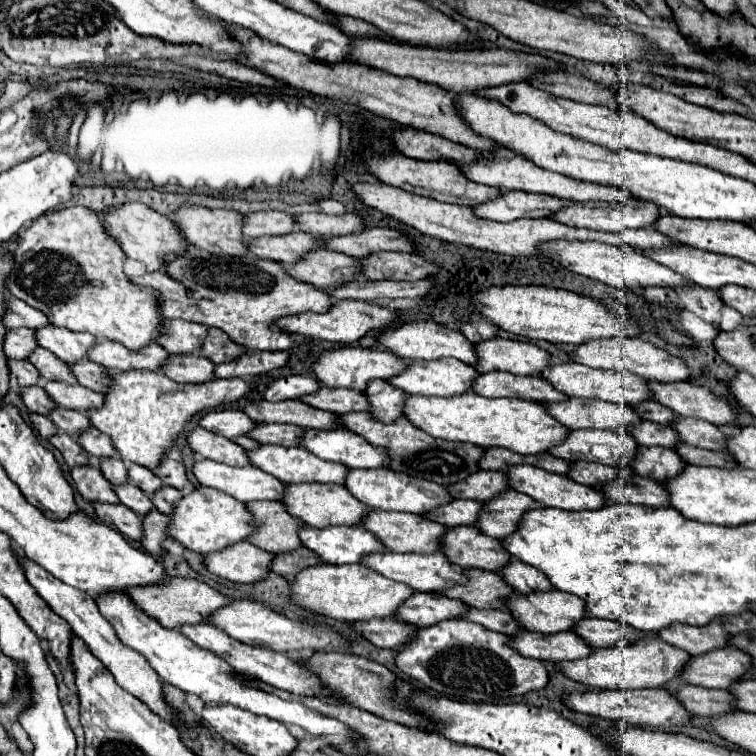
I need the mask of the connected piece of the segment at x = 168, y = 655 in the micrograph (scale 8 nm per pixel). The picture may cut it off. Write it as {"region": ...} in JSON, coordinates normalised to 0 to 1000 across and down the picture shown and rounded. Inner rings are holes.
{"region":[[[136,780],[126,788],[126,796],[128,796],[134,812],[139,812],[139,817],[144,817],[147,828],[155,833],[155,841],[160,844],[160,849],[165,849],[165,854],[181,860],[184,865],[192,865],[192,870],[197,870],[197,878],[202,881],[202,886],[218,902],[224,902],[245,915],[266,921],[269,929],[311,931],[335,944],[356,947],[369,955],[388,955],[388,958],[409,966],[409,971],[414,971],[414,974],[443,971],[451,976],[472,976],[472,971],[464,968],[456,958],[451,958],[440,950],[433,950],[417,939],[409,939],[409,937],[398,934],[396,929],[380,929],[361,918],[353,918],[348,913],[337,913],[337,910],[329,910],[329,907],[313,902],[308,897],[308,884],[300,876],[295,876],[290,868],[279,865],[276,860],[263,857],[250,844],[245,844],[237,833],[218,833],[218,828],[213,828],[210,823],[202,823],[202,817],[197,817],[197,812],[187,812],[187,807],[181,807],[181,802],[176,802],[176,796],[171,796],[171,791],[165,791],[165,786],[160,786],[160,780]]]}

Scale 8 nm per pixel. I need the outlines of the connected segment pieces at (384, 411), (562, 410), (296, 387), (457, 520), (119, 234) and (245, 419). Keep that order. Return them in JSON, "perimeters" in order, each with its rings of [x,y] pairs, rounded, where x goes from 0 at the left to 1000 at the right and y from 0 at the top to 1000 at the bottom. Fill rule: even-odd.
{"perimeters":[[[[493,503],[488,505],[483,521],[491,532],[491,548],[504,558],[522,558],[525,553],[533,553],[533,534],[538,521],[533,516],[520,513],[512,503]]],[[[755,526],[753,532],[724,534],[724,542],[753,569],[766,569],[766,566],[819,569],[821,563],[851,558],[843,542],[824,534],[795,532],[795,529]]],[[[377,497],[364,503],[351,516],[351,529],[372,532],[372,529],[393,529],[403,521],[414,521],[425,513],[425,508],[414,497]]],[[[599,661],[591,669],[583,669],[581,675],[573,675],[567,680],[562,680],[562,685],[583,690],[594,698],[602,696],[628,696],[631,685],[636,680],[639,667],[636,664],[626,664],[626,661]]],[[[168,267],[155,275],[144,275],[144,280],[136,286],[136,291],[139,291],[142,307],[152,317],[157,317],[163,333],[176,344],[189,347],[194,352],[194,360],[210,357],[213,352],[218,352],[218,347],[224,341],[231,341],[239,333],[245,336],[245,328],[250,325],[245,320],[245,315],[239,315],[239,310],[234,310],[234,299],[229,299],[226,288],[221,288],[218,283],[210,283],[208,278],[200,278],[197,272],[192,272],[187,267]]],[[[290,540],[290,542],[276,545],[274,550],[269,550],[263,556],[263,561],[271,569],[279,569],[279,571],[298,577],[298,579],[324,577],[324,574],[329,574],[329,569],[335,569],[340,563],[321,542],[300,542],[300,540]]]]}

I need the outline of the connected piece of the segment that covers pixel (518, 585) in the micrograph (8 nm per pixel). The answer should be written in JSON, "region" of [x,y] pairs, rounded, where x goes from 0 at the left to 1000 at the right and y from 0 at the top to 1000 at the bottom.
{"region":[[[684,738],[676,746],[671,746],[660,759],[689,786],[731,780],[731,775],[726,775],[726,765],[721,765],[713,754],[705,754],[705,749],[694,749],[694,743]]]}

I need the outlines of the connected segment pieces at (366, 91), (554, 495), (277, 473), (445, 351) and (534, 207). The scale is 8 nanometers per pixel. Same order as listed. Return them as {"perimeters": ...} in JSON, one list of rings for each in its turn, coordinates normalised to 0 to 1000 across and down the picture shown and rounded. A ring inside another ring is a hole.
{"perimeters":[[[[290,26],[290,29],[292,29],[292,34],[298,34],[298,40],[303,40],[303,45],[313,45],[313,50],[319,50],[319,56],[324,56],[324,66],[329,66],[329,77],[311,77],[313,82],[319,82],[324,87],[335,87],[374,111],[382,111],[388,116],[398,116],[398,119],[406,119],[414,124],[448,130],[462,138],[478,138],[478,143],[483,143],[499,153],[522,159],[533,167],[581,177],[591,185],[610,188],[615,193],[626,193],[639,201],[644,201],[644,198],[652,201],[657,193],[655,188],[628,177],[604,153],[604,146],[599,143],[597,124],[575,111],[554,108],[549,103],[528,103],[515,95],[478,87],[478,85],[464,85],[464,82],[446,82],[446,87],[435,87],[435,82],[414,82],[414,77],[403,77],[403,71],[393,71],[377,61],[366,61],[361,56],[351,56],[348,50],[340,50],[340,45],[335,45],[335,40],[319,40],[316,34],[308,34],[295,26]]],[[[676,616],[671,630],[673,630],[673,643],[679,648],[702,656],[705,661],[710,661],[718,669],[742,672],[742,675],[792,675],[800,667],[806,667],[806,659],[800,659],[800,653],[795,653],[795,648],[769,643],[766,638],[758,638],[755,632],[737,630],[731,624],[724,624],[724,622],[716,622],[708,616]]],[[[345,590],[329,598],[329,608],[335,616],[361,627],[364,632],[380,640],[398,640],[398,638],[456,640],[456,627],[462,624],[459,616],[425,608],[398,590],[393,593]]],[[[541,426],[533,431],[517,434],[504,442],[504,455],[515,460],[520,468],[533,471],[538,476],[578,476],[578,474],[599,471],[618,481],[631,481],[628,455],[623,455],[607,437],[599,437],[578,426]]],[[[692,251],[668,254],[665,259],[647,265],[636,272],[628,272],[628,283],[636,288],[729,288],[737,278],[745,278],[755,267],[745,262],[726,262],[724,257],[700,257]]]]}

